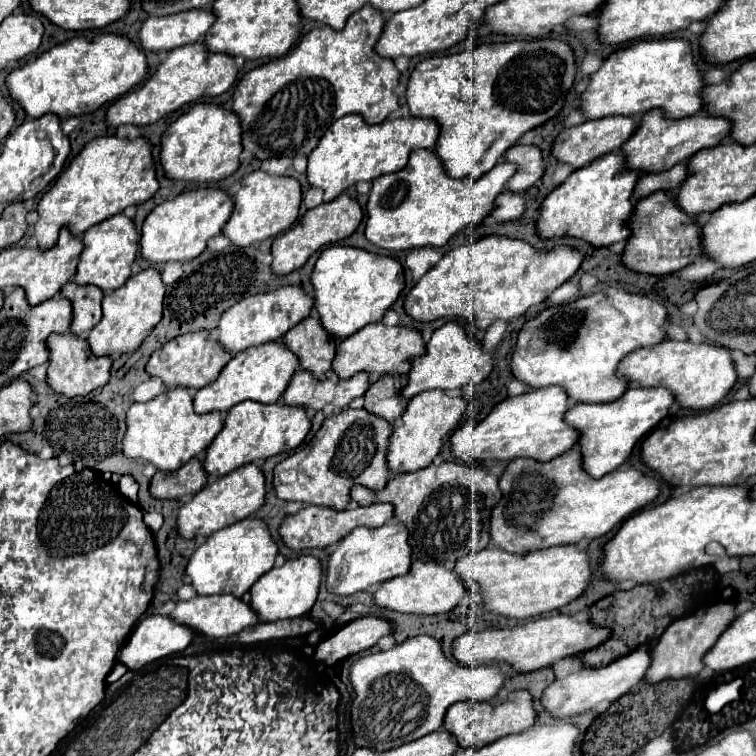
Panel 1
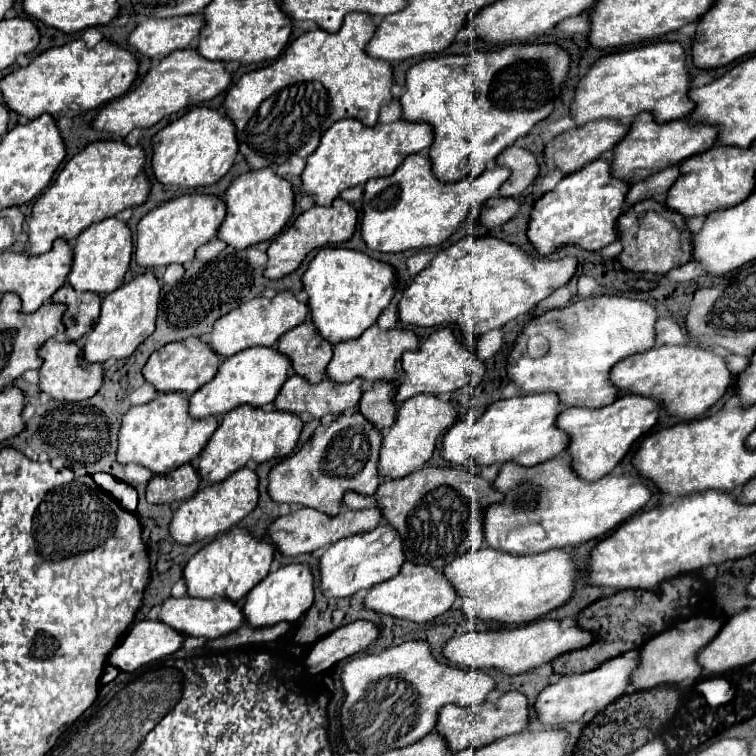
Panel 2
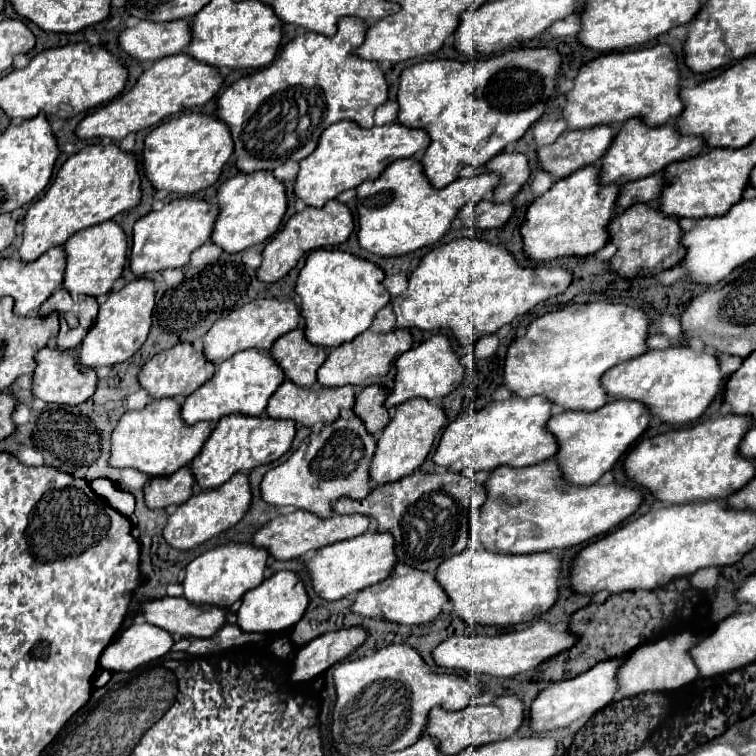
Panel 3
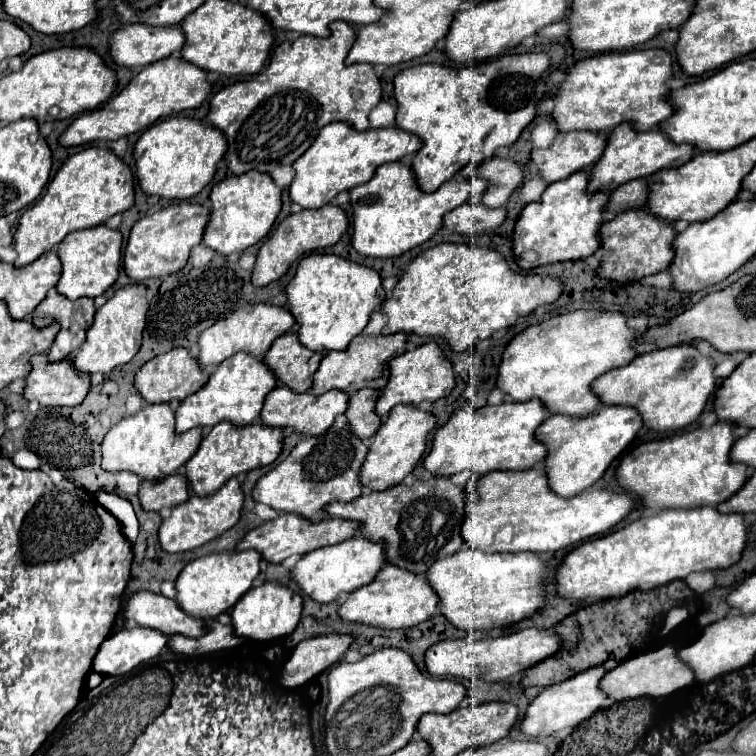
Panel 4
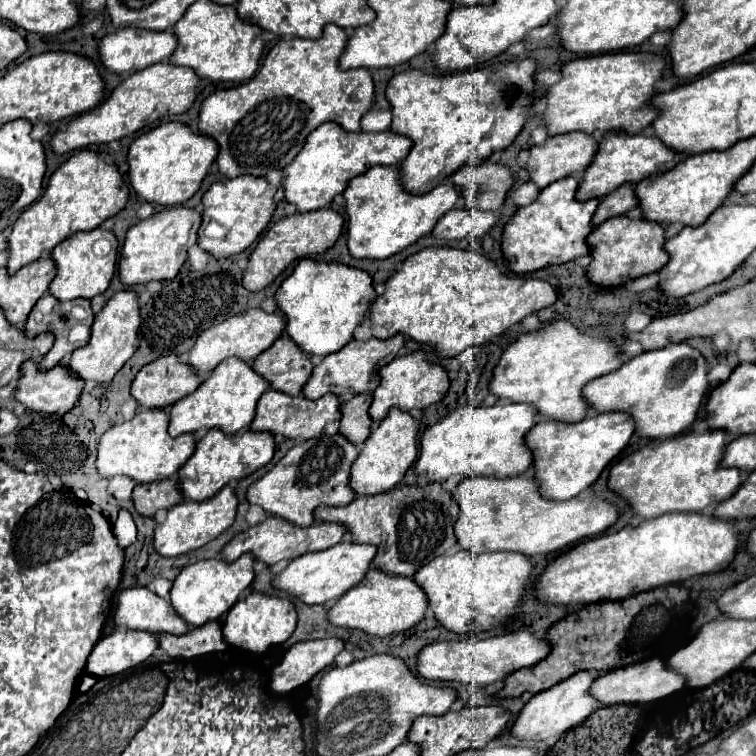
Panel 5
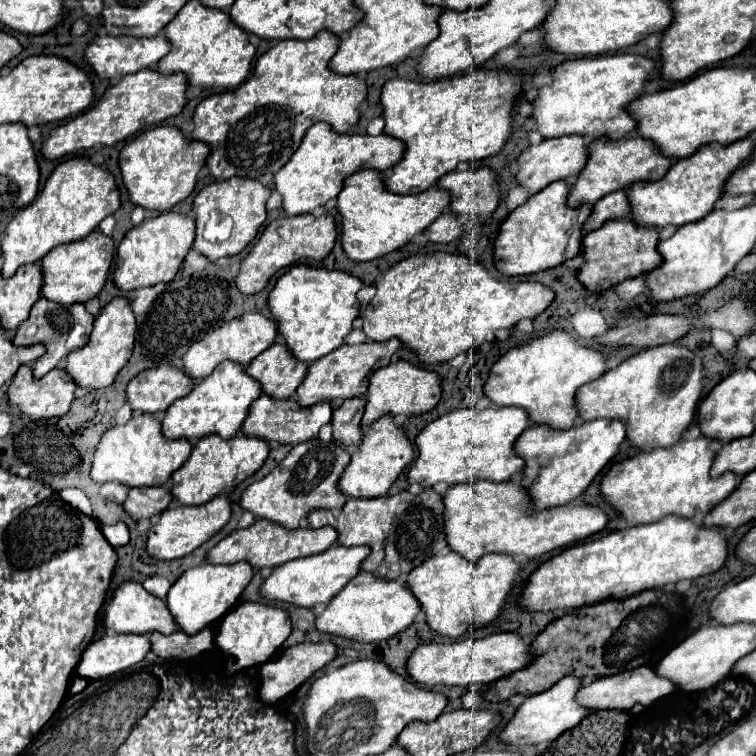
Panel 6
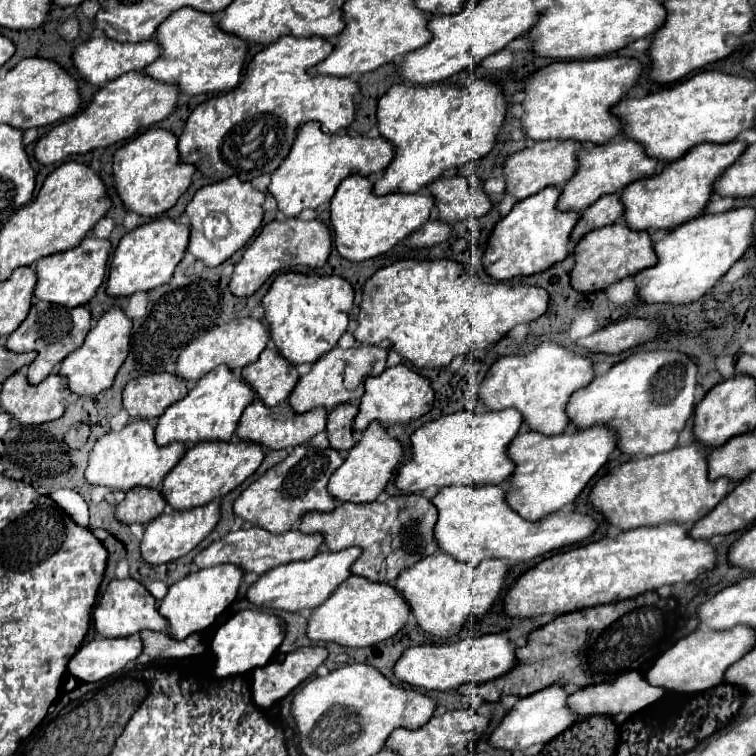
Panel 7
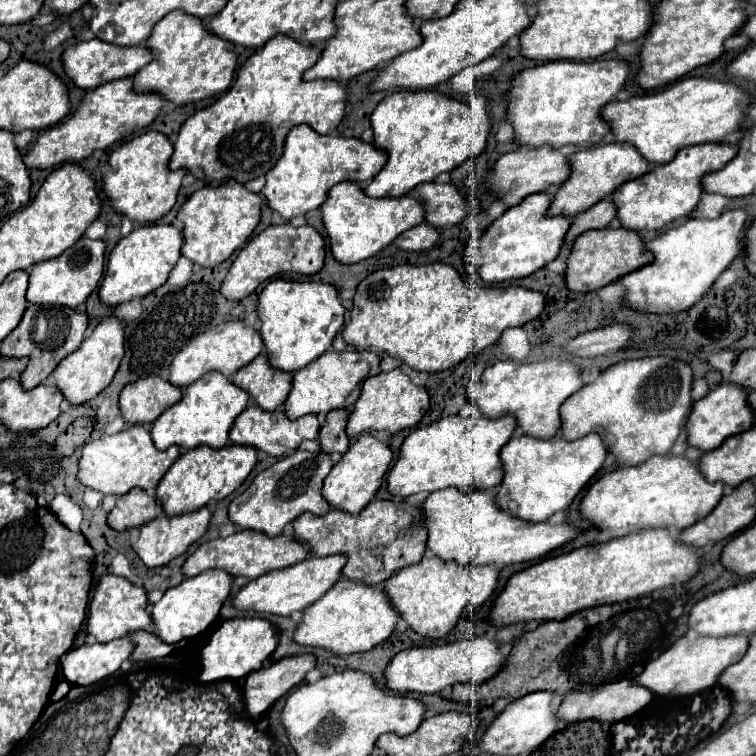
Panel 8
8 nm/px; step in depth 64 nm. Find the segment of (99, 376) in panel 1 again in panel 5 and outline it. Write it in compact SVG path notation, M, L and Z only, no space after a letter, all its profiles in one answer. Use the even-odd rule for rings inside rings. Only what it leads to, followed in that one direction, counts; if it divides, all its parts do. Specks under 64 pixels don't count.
M24 362L22 364L22 376L16 384L14 390L14 398L16 402L20 402L26 410L36 410L36 412L44 412L44 414L66 414L76 400L80 398L84 382L78 380L78 376L74 376L74 372L66 370L64 366L54 366L48 372L40 372L36 362Z

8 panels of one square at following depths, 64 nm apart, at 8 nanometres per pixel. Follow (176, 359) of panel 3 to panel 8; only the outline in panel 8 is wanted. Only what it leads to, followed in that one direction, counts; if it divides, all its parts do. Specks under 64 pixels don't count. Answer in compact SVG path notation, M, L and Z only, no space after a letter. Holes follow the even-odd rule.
M148 376L122 388L118 408L126 424L150 424L180 398L180 388L174 388L158 376Z

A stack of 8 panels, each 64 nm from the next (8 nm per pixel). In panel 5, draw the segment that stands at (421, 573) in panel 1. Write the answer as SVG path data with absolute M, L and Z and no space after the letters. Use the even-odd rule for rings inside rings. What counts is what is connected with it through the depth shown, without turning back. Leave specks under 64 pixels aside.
M370 570L356 586L338 598L338 602L328 610L326 620L334 628L360 630L370 636L392 636L416 626L426 612L426 598L422 598L422 588L414 584L412 578L404 576L382 576L382 572Z

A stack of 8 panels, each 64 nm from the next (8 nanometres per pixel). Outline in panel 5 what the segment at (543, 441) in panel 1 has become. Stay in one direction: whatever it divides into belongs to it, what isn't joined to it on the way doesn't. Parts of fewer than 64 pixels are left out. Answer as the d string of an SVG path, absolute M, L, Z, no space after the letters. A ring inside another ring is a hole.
M512 402L490 408L458 408L424 430L414 474L424 474L428 482L444 482L456 474L470 478L522 476L532 466L532 452L524 444L524 434L536 424L536 414L536 408Z

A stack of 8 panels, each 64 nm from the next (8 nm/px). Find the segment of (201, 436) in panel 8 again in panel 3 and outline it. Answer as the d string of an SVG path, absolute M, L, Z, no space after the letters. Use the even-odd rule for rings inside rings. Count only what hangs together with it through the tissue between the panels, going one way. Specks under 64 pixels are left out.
M242 350L228 360L224 360L214 376L200 386L194 394L190 394L180 410L184 424L196 424L196 422L218 422L222 416L230 414L242 414L242 416L260 416L266 410L268 398L276 392L276 388L282 384L282 372L270 364L270 354L254 352L254 350Z

